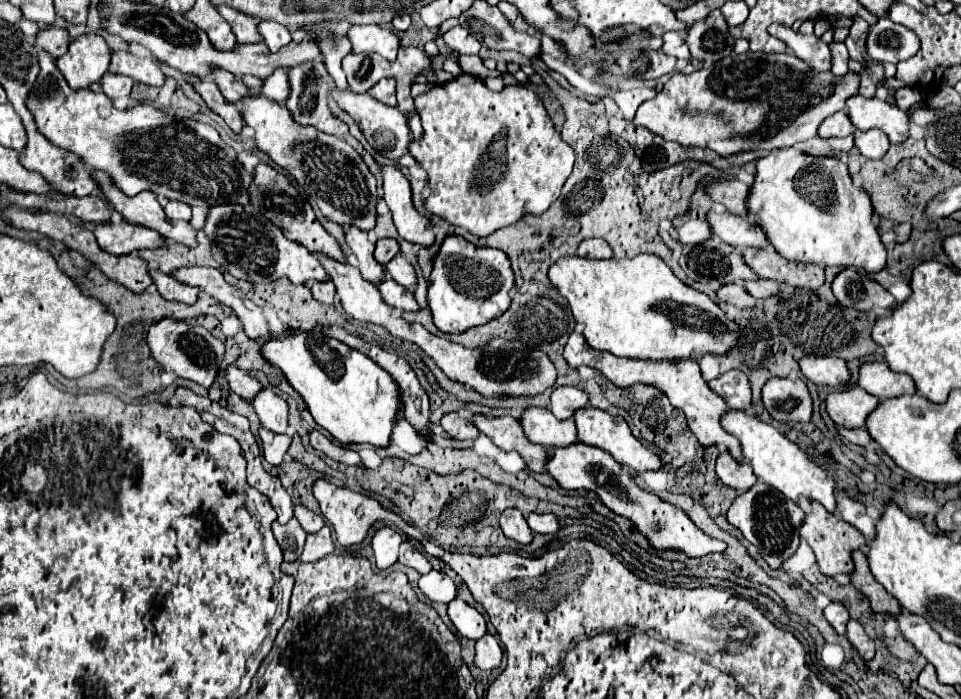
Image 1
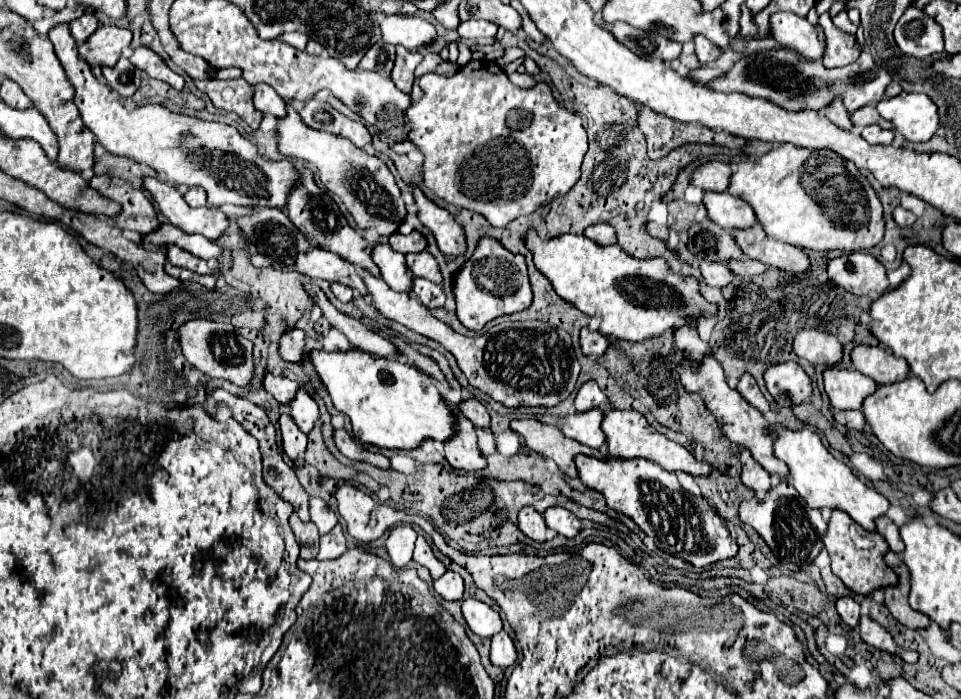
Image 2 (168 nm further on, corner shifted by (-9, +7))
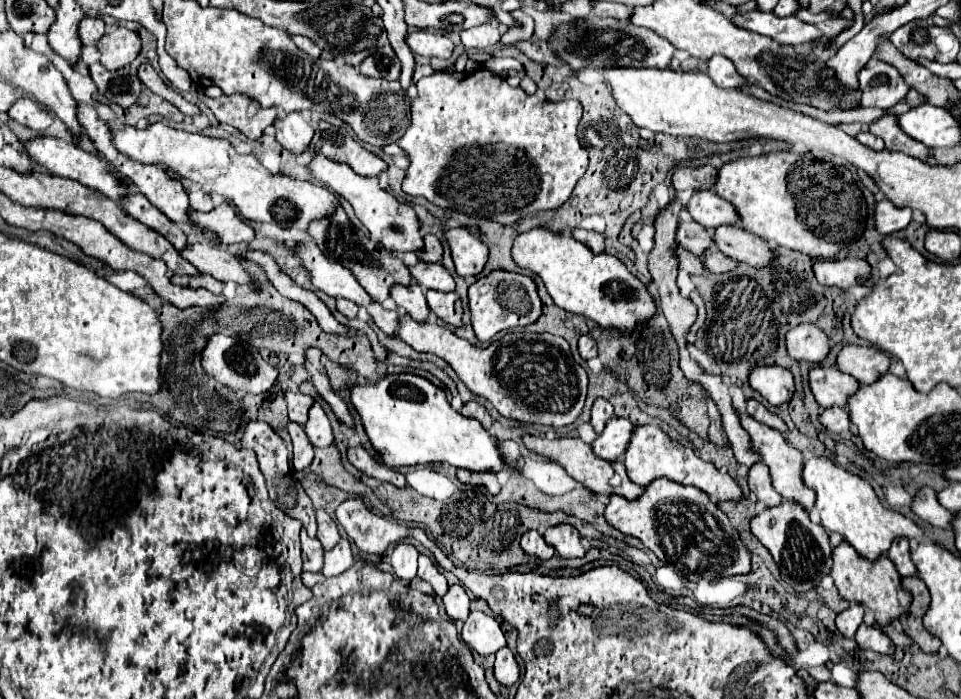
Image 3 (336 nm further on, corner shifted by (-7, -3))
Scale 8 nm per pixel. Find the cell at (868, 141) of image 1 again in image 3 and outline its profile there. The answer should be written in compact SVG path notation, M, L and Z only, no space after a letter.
M860 132L856 138L858 138L860 144L864 144L864 146L868 146L872 150L884 150L884 140L874 136L874 134L870 134L870 132Z

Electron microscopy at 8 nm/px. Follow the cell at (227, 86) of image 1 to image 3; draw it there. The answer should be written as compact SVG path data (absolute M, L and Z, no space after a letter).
M300 112L276 118L274 128L276 128L276 140L294 154L302 154L308 148L314 134L314 128L302 120Z

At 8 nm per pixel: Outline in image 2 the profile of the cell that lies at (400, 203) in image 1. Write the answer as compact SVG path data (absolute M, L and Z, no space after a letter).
M414 188L414 200L420 208L418 218L424 226L432 230L438 248L446 256L462 256L466 252L466 234L464 228L454 220L454 216L448 210L434 204L430 198L426 198L426 194L420 188Z

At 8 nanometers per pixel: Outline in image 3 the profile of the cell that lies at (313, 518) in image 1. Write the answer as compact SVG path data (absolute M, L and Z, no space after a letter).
M316 510L316 520L318 520L318 540L322 542L324 550L334 548L340 540L336 522L324 510Z

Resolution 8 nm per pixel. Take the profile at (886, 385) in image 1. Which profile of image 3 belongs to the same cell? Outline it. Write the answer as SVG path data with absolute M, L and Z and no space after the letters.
M844 346L838 354L838 368L854 376L860 384L874 384L890 372L890 356L874 346Z

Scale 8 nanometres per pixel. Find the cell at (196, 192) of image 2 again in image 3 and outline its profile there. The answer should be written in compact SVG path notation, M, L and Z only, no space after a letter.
M202 190L190 194L190 206L192 206L194 210L198 210L198 212L208 212L210 208L214 208L210 194L206 194L206 192L202 192Z

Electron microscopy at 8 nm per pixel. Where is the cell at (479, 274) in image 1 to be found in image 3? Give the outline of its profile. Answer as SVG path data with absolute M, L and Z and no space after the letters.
M492 270L484 278L476 280L468 288L468 308L470 308L470 324L480 342L488 342L500 330L532 324L542 314L542 302L538 298L534 280L508 270Z

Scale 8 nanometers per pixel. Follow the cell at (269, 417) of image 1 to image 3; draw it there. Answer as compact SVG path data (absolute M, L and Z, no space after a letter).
M314 402L314 406L310 408L308 422L304 424L304 430L306 430L308 440L314 446L330 446L334 440L332 430L330 430L330 422L328 422L328 418L318 402Z

